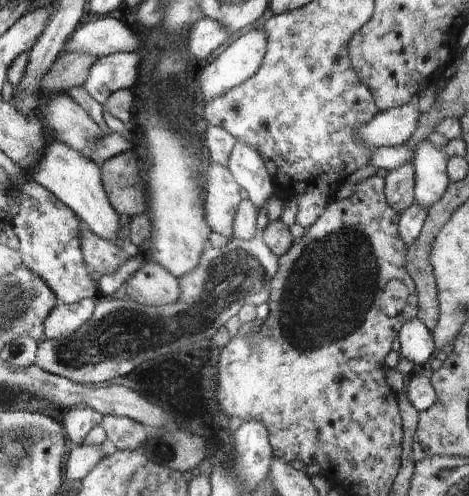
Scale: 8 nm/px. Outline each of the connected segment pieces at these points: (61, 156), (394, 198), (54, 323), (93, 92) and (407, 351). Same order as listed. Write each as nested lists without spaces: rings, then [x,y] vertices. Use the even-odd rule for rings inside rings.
[[[53,140],[35,168],[32,176],[34,182],[55,193],[59,200],[72,209],[72,212],[84,221],[95,235],[118,245],[120,215],[114,210],[108,196],[106,196],[98,163],[82,154],[80,150],[74,150],[64,142]]]
[[[406,162],[400,168],[394,168],[394,170],[388,171],[384,179],[386,200],[397,213],[400,214],[410,204],[415,202],[415,170],[412,162]]]
[[[84,299],[79,303],[66,304],[59,302],[46,320],[46,331],[43,339],[60,340],[74,334],[82,324],[95,314],[97,299]]]
[[[138,52],[114,53],[98,57],[92,64],[84,90],[102,106],[106,100],[120,89],[132,89],[136,84],[136,68],[140,62]]]
[[[417,316],[414,320],[402,324],[398,332],[400,356],[418,366],[425,366],[436,348],[432,333]]]

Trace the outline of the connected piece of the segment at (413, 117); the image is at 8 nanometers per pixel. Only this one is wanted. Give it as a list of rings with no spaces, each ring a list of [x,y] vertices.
[[[416,101],[408,104],[388,109],[384,112],[379,112],[364,126],[360,126],[358,130],[358,138],[366,144],[366,146],[374,146],[377,148],[390,148],[404,145],[412,136],[412,132],[416,130],[418,118],[420,118],[422,110],[417,107]]]

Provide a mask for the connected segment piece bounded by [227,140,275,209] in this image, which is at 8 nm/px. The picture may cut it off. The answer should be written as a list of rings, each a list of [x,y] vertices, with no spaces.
[[[244,140],[235,141],[227,167],[257,209],[262,208],[273,196],[274,184],[268,174],[262,152],[254,144],[248,144]]]

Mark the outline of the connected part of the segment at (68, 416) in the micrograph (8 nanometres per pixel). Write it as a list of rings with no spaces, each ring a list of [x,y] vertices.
[[[72,407],[65,412],[63,420],[64,428],[67,429],[68,440],[73,445],[81,445],[89,440],[89,435],[94,426],[100,425],[102,415],[92,410],[92,407]]]

